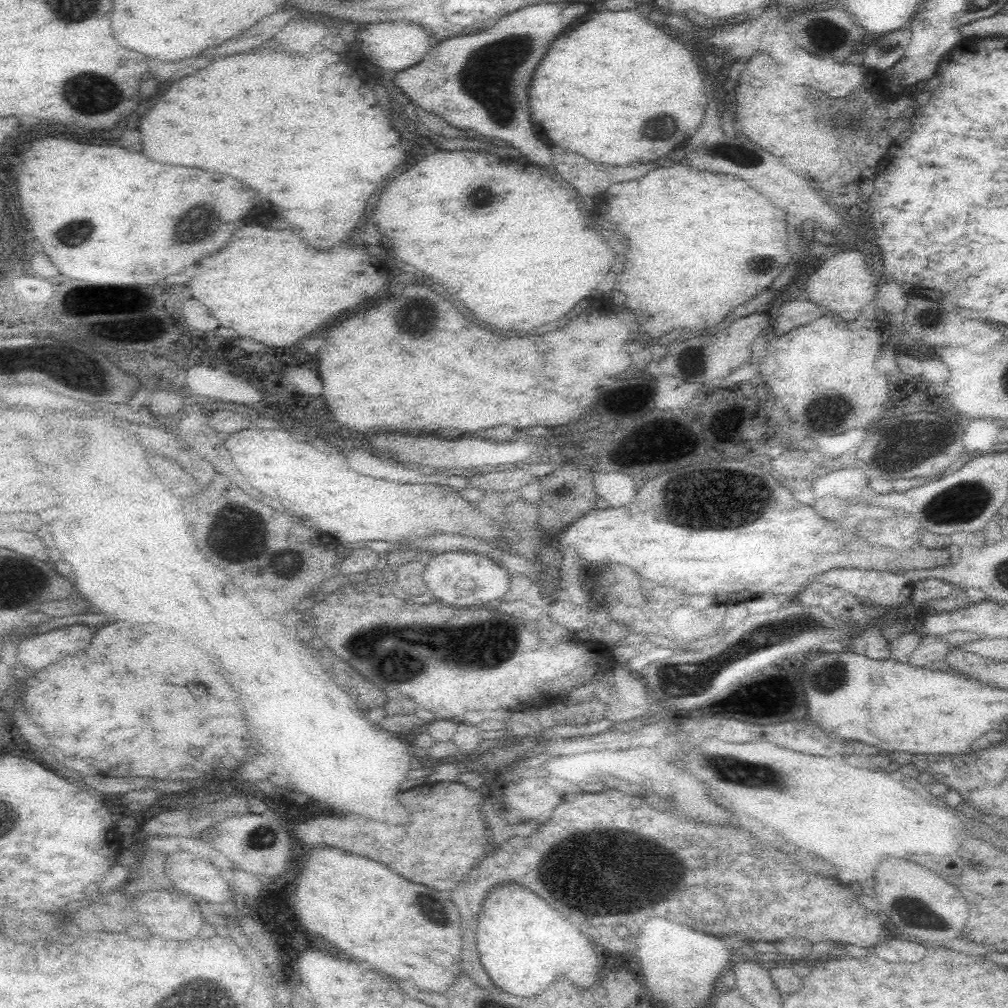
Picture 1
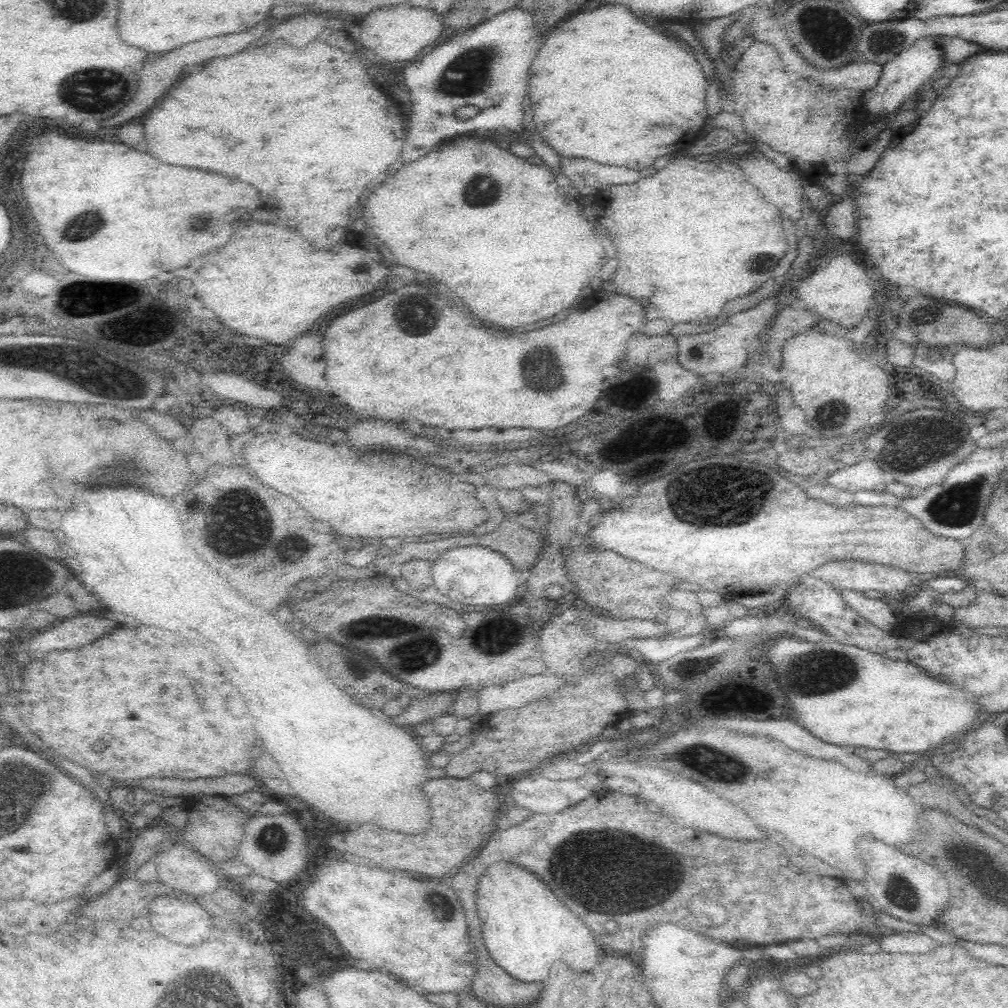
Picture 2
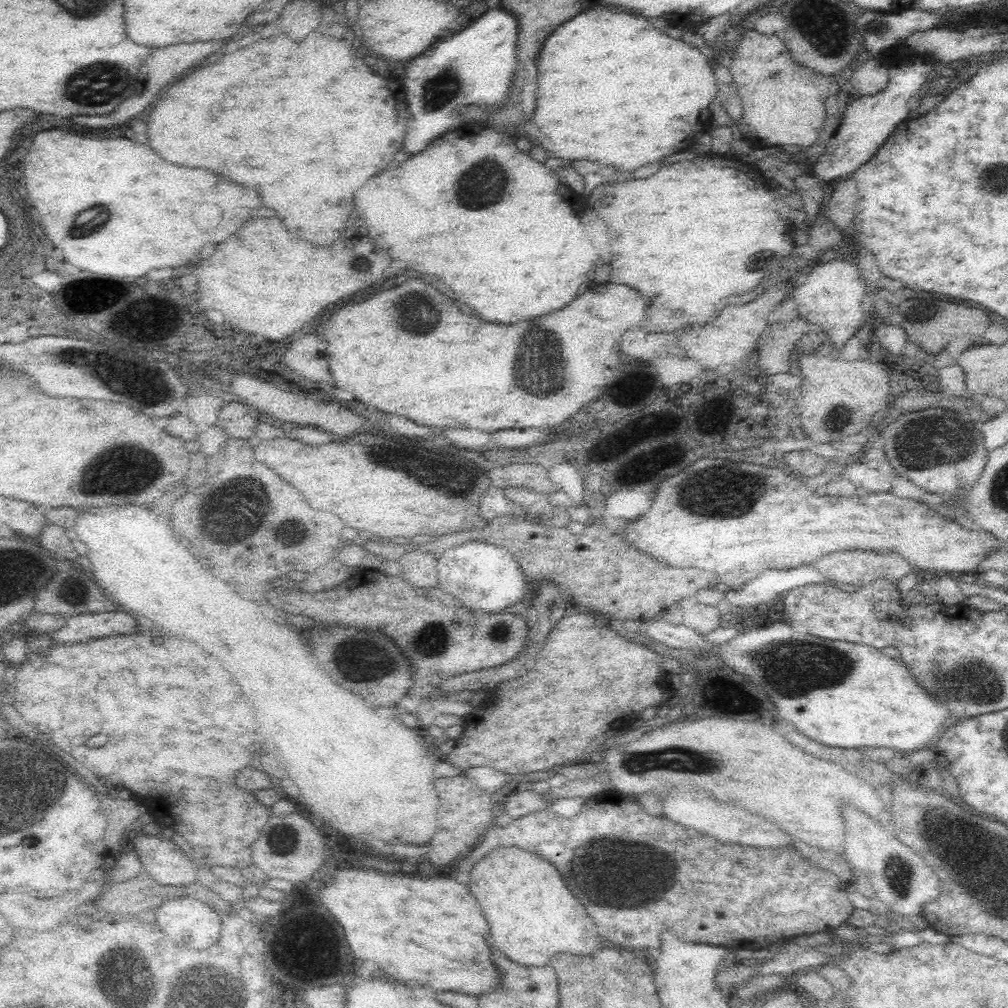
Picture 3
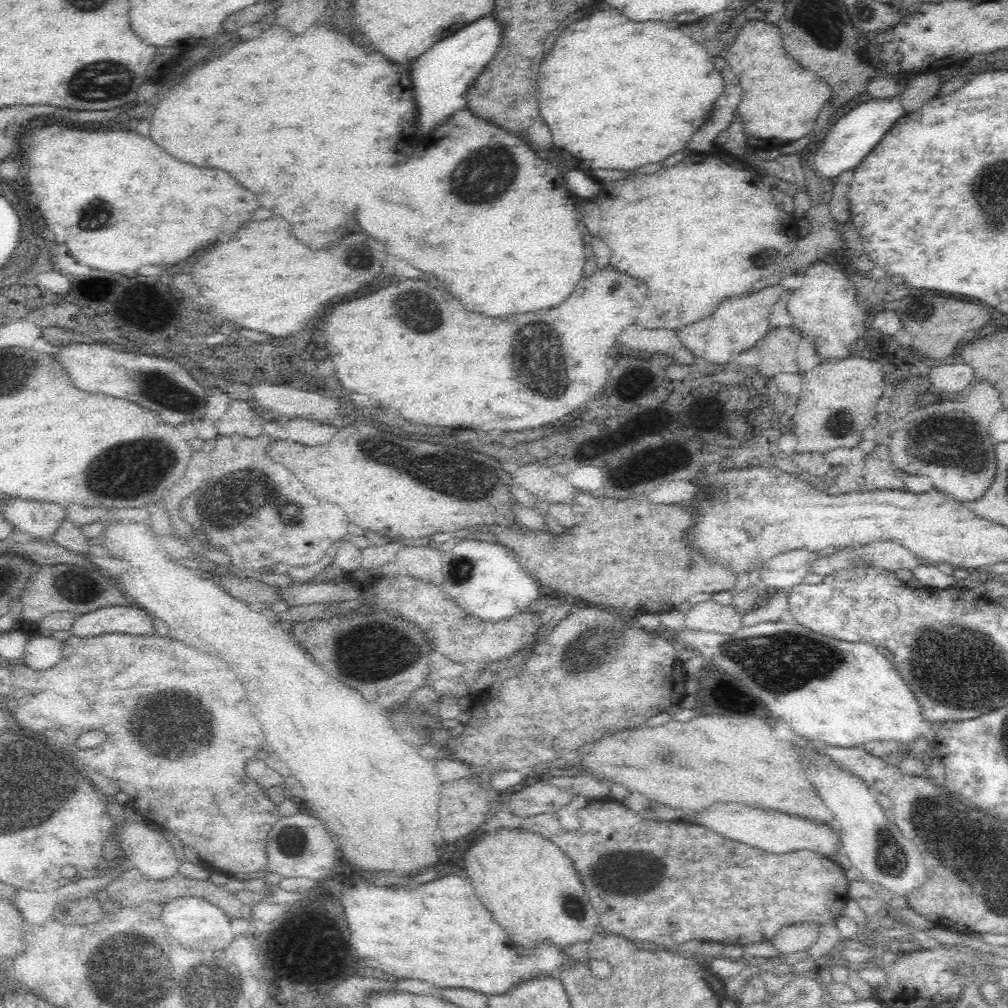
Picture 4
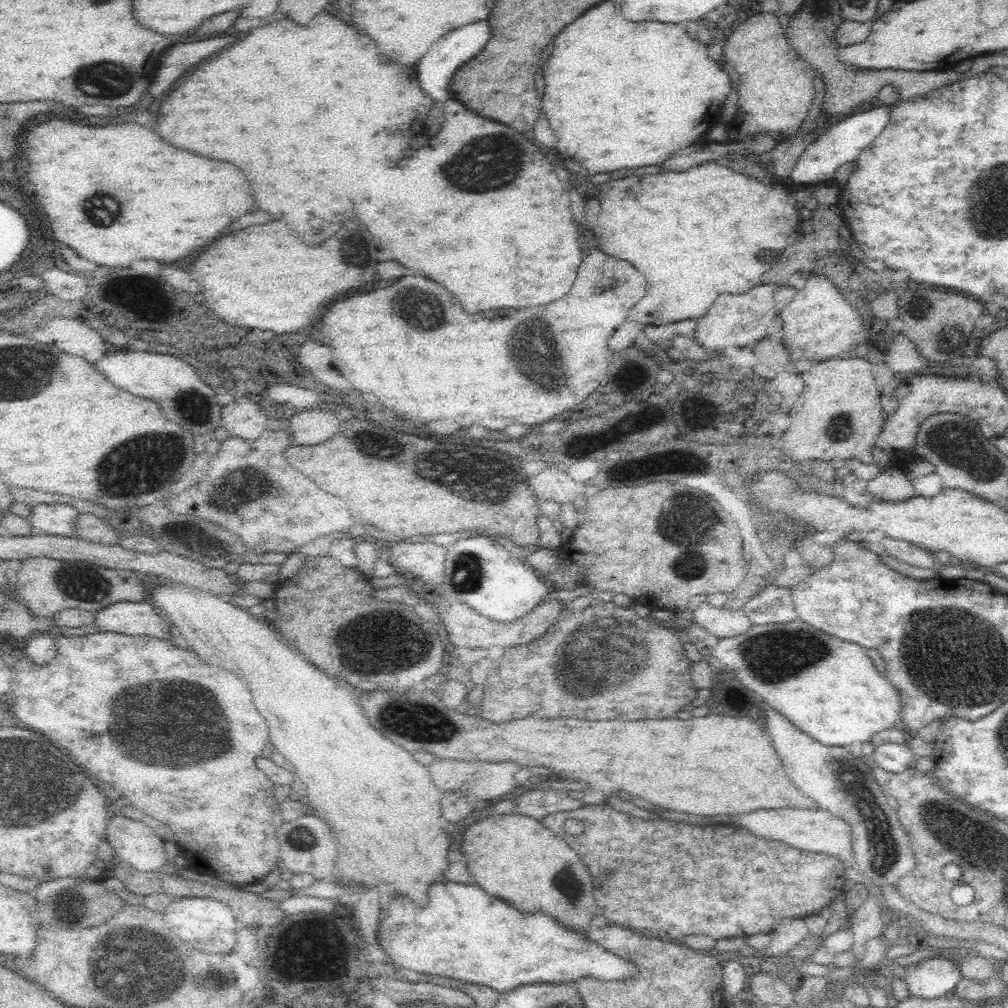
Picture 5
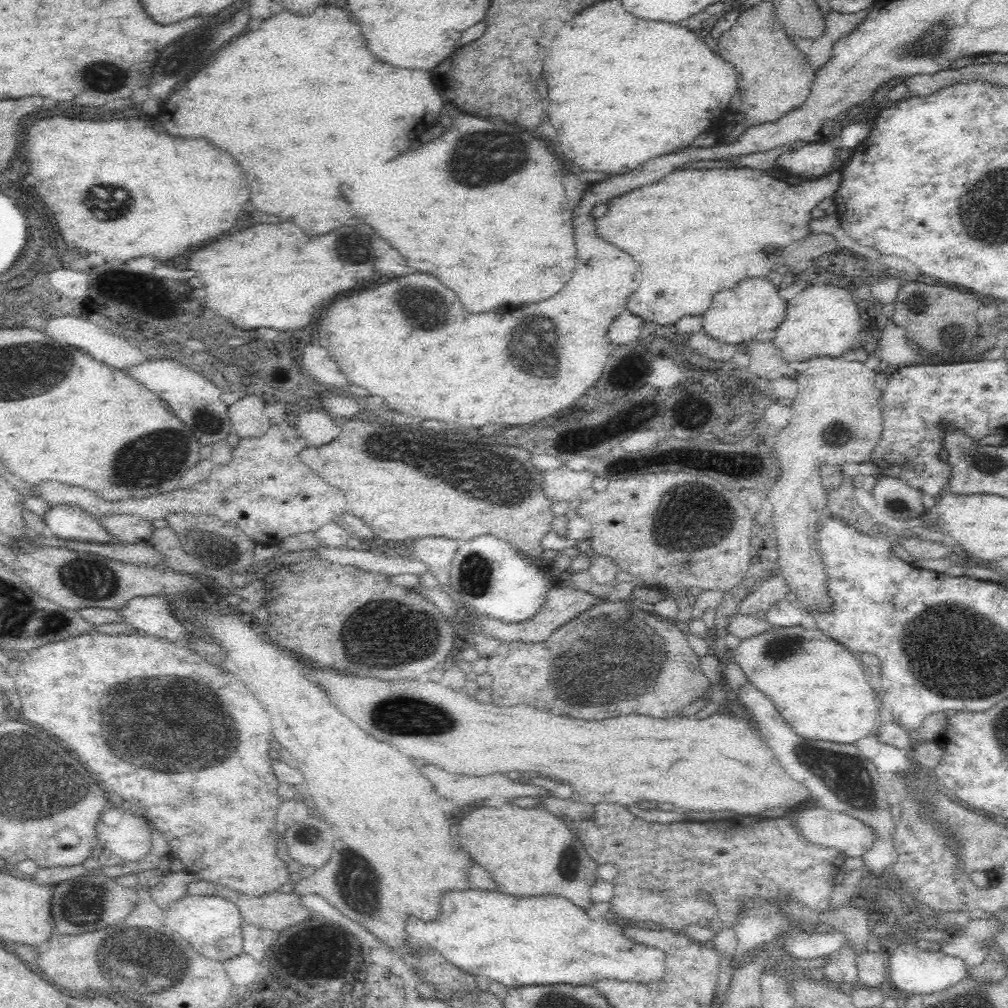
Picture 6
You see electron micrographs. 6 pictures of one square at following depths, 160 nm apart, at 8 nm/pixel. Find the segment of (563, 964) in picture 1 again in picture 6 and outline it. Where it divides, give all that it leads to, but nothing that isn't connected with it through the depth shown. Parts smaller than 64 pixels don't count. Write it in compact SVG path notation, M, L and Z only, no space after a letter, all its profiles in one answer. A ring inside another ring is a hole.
M516 805L514 806L502 806L502 808L478 808L474 812L470 812L468 816L462 818L460 822L460 846L480 864L484 866L485 870L488 870L492 874L492 878L496 880L496 884L500 886L498 892L502 894L512 894L512 896L560 896L561 898L566 898L569 902L572 902L576 906L580 906L580 909L586 910L592 906L590 897L590 888L597 882L597 867L586 849L582 847L582 843L578 841L578 837L574 835L572 829L568 829L568 825L558 817L540 807L536 808L520 808Z

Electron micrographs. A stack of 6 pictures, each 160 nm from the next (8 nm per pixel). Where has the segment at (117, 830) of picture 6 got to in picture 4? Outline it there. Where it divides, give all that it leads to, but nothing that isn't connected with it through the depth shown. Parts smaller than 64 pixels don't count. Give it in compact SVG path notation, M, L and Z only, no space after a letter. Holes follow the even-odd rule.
M128 822L128 824L120 826L120 830L116 834L116 841L118 844L114 855L128 860L128 862L132 863L133 868L140 870L140 873L151 880L174 878L180 872L182 862L178 862L178 860L184 860L184 858L176 858L172 845L159 831L146 828L144 824Z

